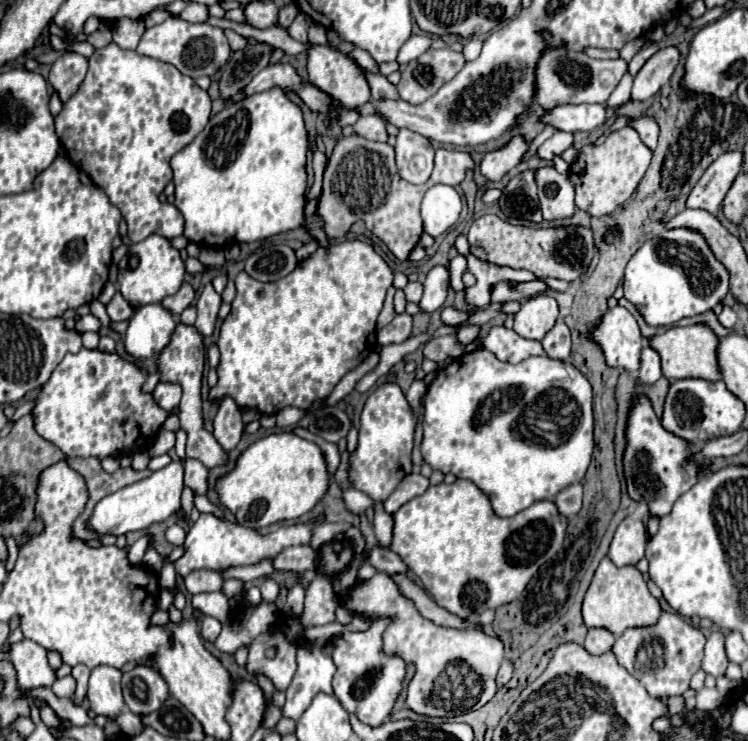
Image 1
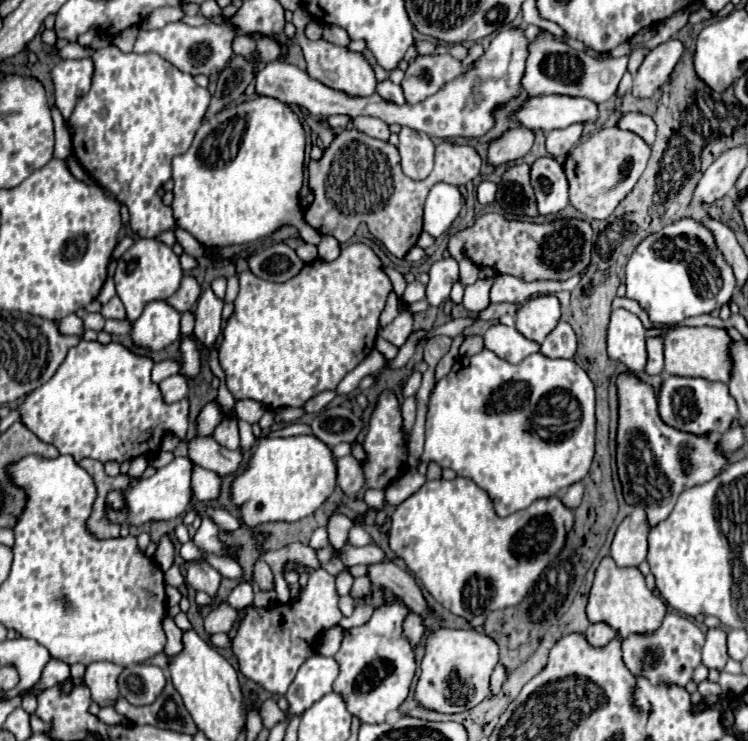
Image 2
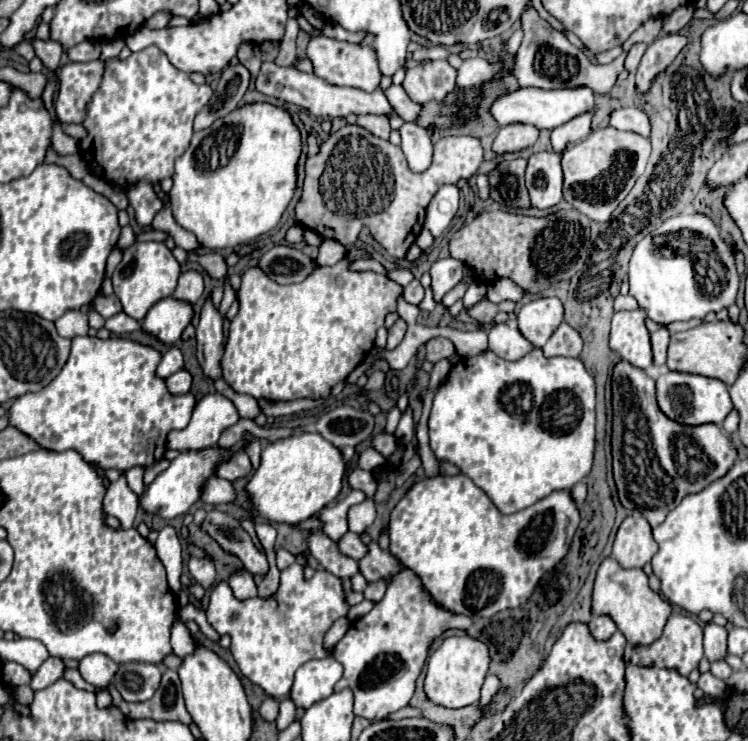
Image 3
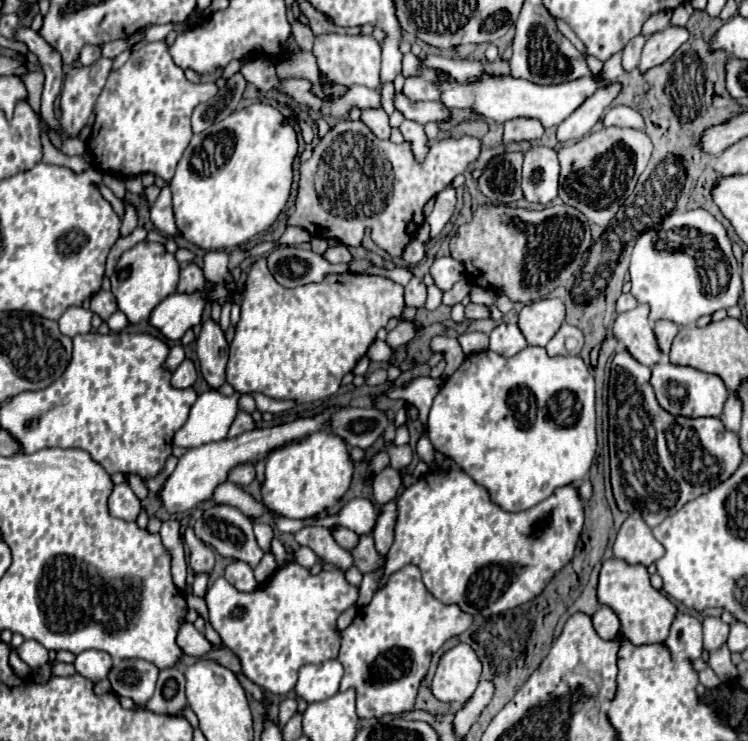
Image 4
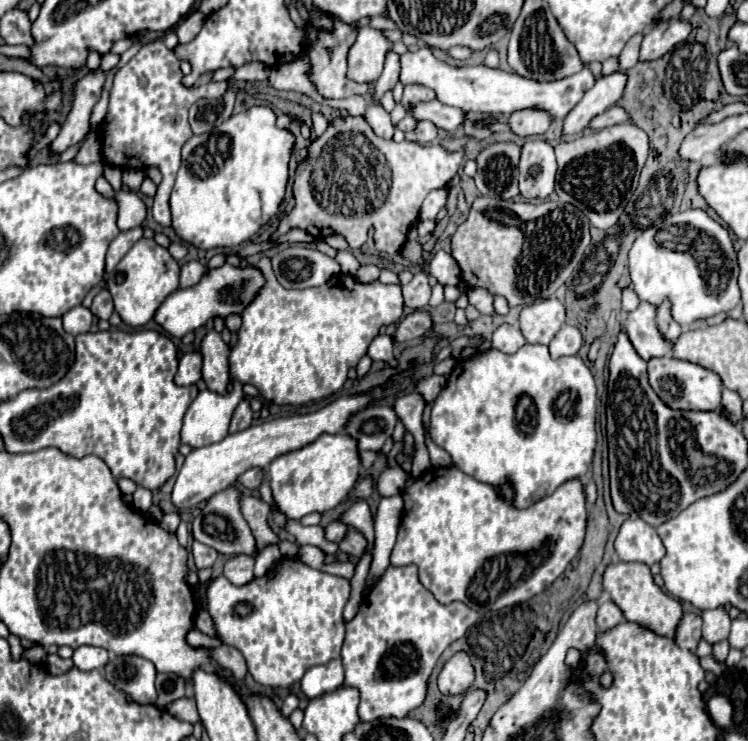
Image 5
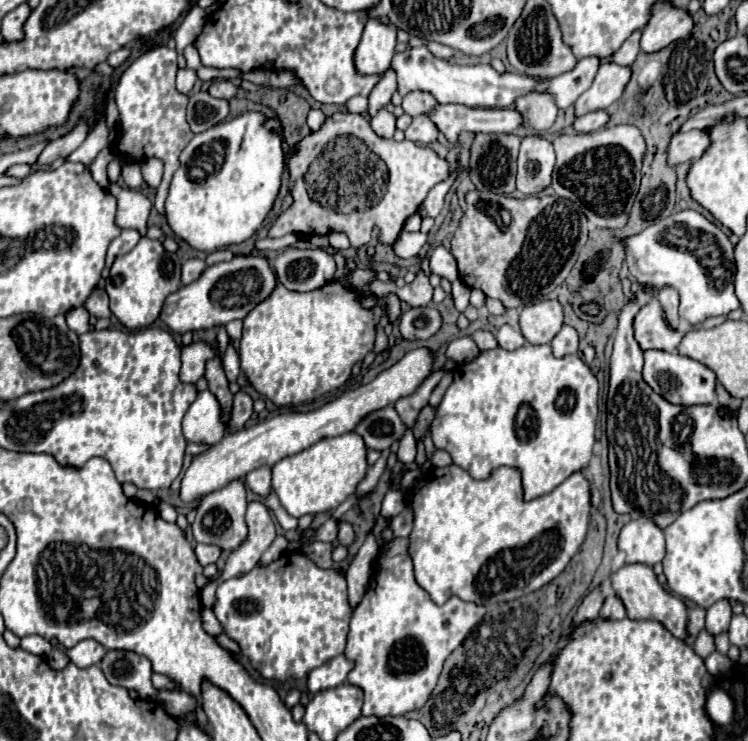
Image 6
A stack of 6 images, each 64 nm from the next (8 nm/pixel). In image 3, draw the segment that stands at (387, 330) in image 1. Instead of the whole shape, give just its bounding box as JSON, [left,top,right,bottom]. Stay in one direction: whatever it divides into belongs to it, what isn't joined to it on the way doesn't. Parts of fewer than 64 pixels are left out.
[386,318,406,350]

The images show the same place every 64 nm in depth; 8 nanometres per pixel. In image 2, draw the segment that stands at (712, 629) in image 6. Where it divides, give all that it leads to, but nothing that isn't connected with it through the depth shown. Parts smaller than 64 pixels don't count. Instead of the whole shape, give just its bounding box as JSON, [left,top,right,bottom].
[702,628,728,670]

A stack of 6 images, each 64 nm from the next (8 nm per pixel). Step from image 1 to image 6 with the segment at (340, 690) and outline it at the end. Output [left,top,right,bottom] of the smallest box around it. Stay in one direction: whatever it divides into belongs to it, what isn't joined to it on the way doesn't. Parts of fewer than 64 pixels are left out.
[346,538,486,716]

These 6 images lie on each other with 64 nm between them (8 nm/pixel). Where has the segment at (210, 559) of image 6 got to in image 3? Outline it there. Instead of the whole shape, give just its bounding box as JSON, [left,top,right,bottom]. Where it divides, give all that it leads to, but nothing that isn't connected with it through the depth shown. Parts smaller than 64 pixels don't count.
[188,556,216,588]

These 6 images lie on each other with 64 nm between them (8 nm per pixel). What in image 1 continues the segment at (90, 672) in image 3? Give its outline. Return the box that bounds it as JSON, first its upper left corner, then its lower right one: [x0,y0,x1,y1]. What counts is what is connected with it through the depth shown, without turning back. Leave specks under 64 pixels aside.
[88,664,126,718]

